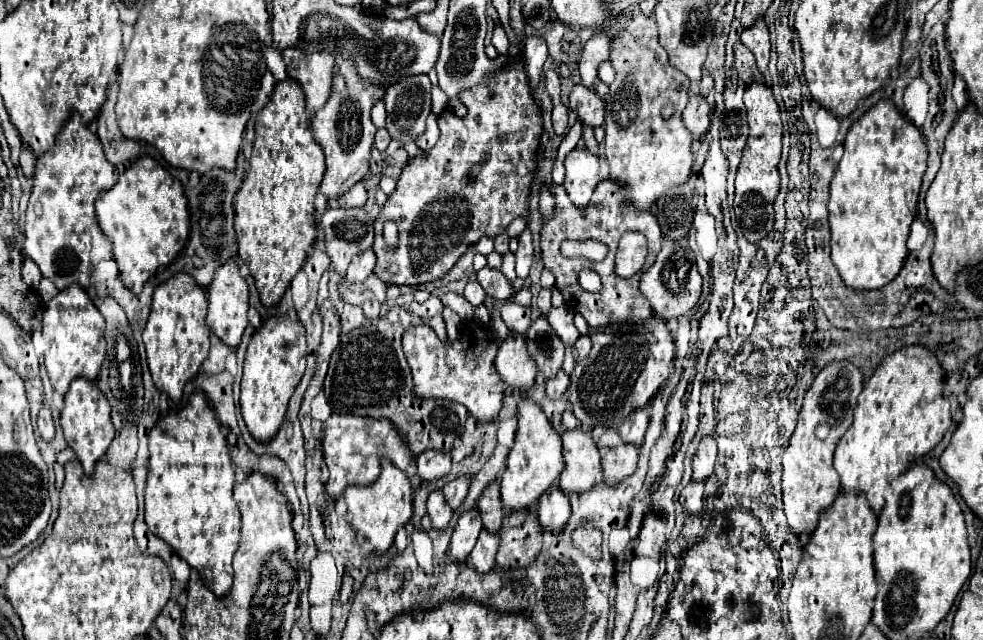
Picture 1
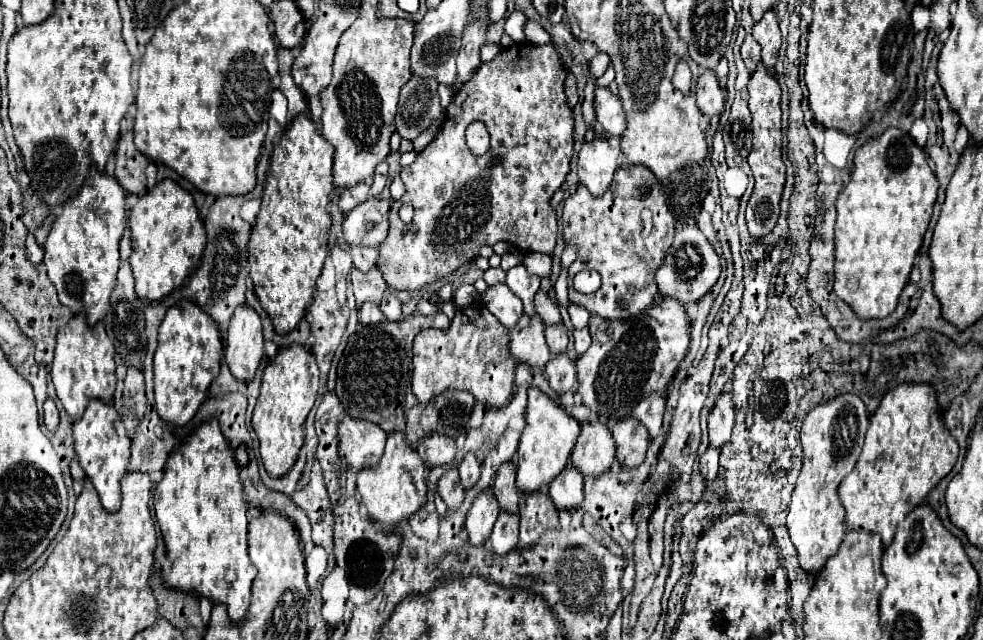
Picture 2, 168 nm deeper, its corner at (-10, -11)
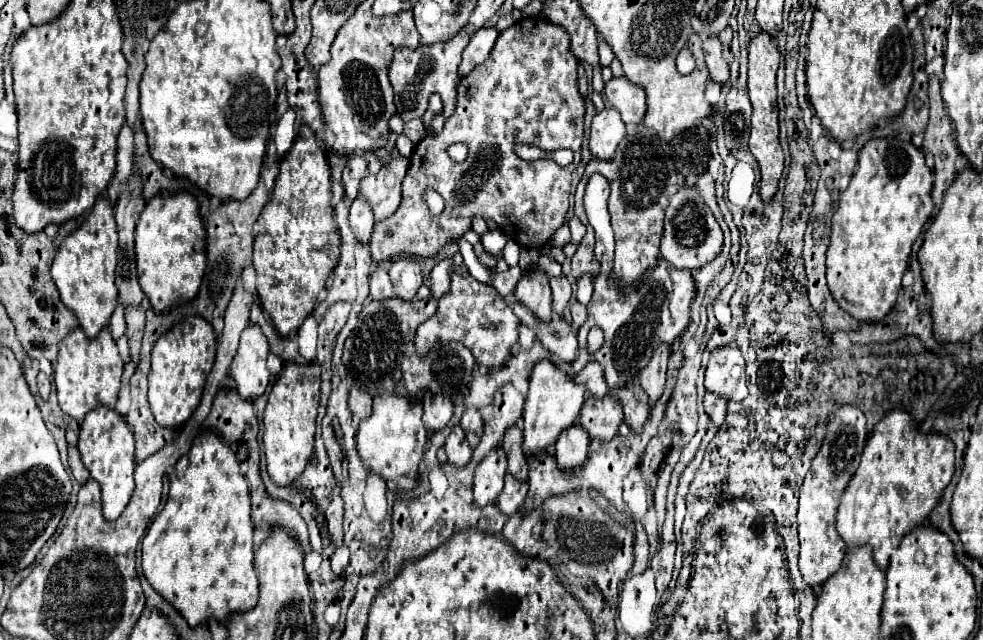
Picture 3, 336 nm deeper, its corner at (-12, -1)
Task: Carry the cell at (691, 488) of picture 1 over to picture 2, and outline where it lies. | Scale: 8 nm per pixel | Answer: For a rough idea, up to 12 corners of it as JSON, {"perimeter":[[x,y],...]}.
{"perimeter":[[708,448],[700,456],[704,484],[718,474],[718,450]]}

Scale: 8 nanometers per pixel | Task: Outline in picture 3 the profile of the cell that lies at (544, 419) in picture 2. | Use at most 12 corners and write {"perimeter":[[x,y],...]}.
{"perimeter":[[536,362],[522,412],[524,452],[550,448],[586,388]]}

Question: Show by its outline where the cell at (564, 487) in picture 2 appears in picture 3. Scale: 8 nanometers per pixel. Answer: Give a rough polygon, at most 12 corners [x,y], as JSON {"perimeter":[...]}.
{"perimeter":[[580,424],[560,432],[554,454],[560,468],[584,464],[590,436]]}

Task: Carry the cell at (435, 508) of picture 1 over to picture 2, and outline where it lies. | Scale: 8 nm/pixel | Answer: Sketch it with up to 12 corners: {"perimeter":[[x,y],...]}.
{"perimeter":[[458,470],[438,482],[438,494],[448,510],[460,508],[464,490]]}

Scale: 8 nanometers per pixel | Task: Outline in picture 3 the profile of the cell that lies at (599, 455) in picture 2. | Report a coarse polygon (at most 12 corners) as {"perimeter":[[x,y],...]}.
{"perimeter":[[588,396],[578,422],[590,438],[610,442],[622,422],[622,404]]}

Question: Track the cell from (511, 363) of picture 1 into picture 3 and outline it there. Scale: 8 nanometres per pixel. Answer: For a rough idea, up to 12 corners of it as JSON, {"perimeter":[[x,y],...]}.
{"perimeter":[[540,268],[524,272],[514,296],[540,320],[552,318],[552,292]]}

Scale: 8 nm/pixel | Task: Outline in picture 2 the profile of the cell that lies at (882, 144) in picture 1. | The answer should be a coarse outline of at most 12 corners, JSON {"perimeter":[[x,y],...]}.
{"perimeter":[[900,128],[856,150],[836,200],[834,292],[886,318],[936,202]]}

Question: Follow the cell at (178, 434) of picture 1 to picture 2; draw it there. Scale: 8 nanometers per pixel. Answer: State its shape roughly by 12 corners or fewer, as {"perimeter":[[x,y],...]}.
{"perimeter":[[208,420],[154,490],[163,582],[250,604],[248,502]]}

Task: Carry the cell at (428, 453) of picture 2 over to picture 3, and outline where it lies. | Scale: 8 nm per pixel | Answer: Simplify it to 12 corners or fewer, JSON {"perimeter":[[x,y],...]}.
{"perimeter":[[424,392],[424,426],[442,430],[452,418],[452,400]]}

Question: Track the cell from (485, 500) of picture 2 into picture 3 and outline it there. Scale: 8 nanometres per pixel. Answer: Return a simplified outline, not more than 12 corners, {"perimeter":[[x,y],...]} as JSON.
{"perimeter":[[494,448],[474,472],[474,502],[496,502],[508,458]]}

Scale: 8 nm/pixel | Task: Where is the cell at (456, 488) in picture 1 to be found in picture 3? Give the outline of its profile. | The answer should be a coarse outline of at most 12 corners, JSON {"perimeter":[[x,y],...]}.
{"perimeter":[[466,408],[460,420],[472,448],[482,436],[482,416]]}

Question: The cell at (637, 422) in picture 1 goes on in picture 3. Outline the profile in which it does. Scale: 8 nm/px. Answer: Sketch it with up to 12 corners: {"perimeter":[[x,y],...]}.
{"perimeter":[[660,344],[640,384],[654,406],[664,390],[670,344]]}

